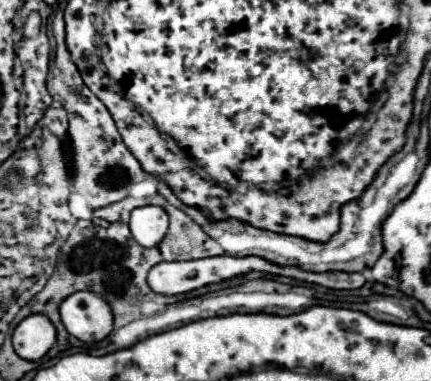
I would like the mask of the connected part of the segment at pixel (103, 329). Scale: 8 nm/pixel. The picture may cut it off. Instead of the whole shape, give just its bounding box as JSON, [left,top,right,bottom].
[60,290,112,342]

